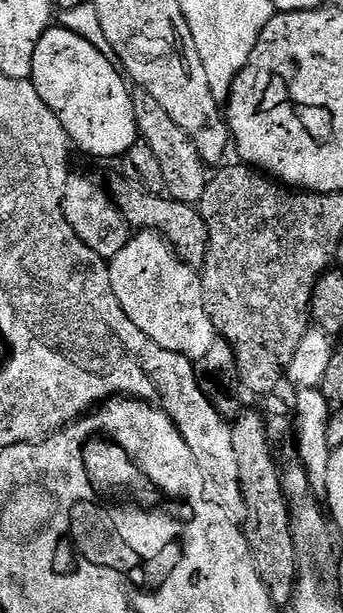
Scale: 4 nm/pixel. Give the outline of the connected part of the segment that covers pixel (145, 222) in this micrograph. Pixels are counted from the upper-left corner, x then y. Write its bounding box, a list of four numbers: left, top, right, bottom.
[108,179,208,261]

